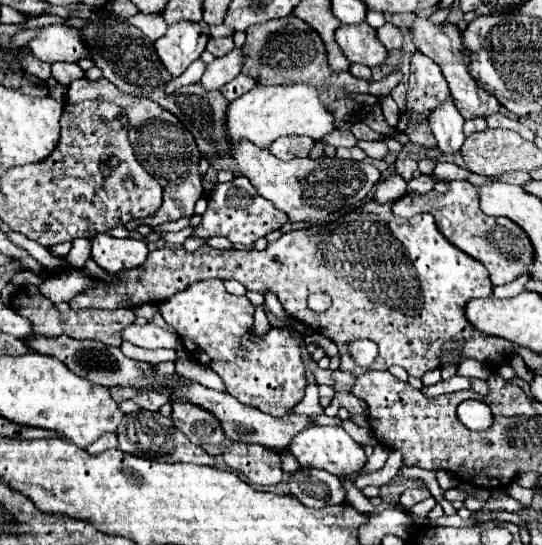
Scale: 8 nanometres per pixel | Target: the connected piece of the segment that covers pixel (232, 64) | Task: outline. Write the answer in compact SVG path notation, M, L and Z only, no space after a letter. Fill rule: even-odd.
M236 48L234 52L230 52L230 56L216 58L212 64L208 64L200 84L206 90L220 90L224 84L228 84L240 74L240 68L242 68L242 50Z

